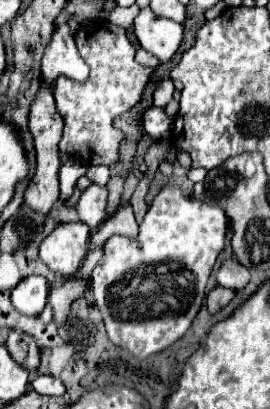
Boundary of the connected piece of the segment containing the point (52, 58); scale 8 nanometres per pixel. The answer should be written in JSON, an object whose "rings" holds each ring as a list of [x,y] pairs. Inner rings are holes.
{"rings":[[[60,22],[56,26],[52,40],[44,52],[44,58],[40,62],[42,70],[42,80],[48,82],[50,86],[56,84],[58,78],[72,78],[74,82],[84,82],[88,78],[88,66],[80,58],[74,38],[68,32],[68,26]]]}

